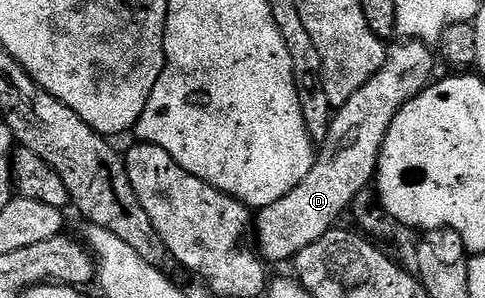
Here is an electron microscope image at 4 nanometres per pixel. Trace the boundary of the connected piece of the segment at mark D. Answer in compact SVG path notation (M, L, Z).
M399 41L394 46L388 50L385 65L381 65L379 72L365 85L361 85L361 89L357 89L357 93L353 93L353 97L349 97L349 101L345 101L345 105L332 114L329 133L318 148L315 163L309 169L309 173L305 173L301 185L285 193L281 201L273 201L273 205L258 208L253 219L253 239L255 235L256 241L259 242L258 254L268 264L283 263L286 259L287 262L294 260L295 255L301 253L301 249L325 237L325 233L329 233L338 224L335 222L342 215L348 214L353 197L357 197L357 193L366 191L372 186L375 172L379 170L381 145L385 141L385 133L389 133L393 117L410 99L420 95L429 86L433 79L431 70L435 67L436 56L428 44Z

